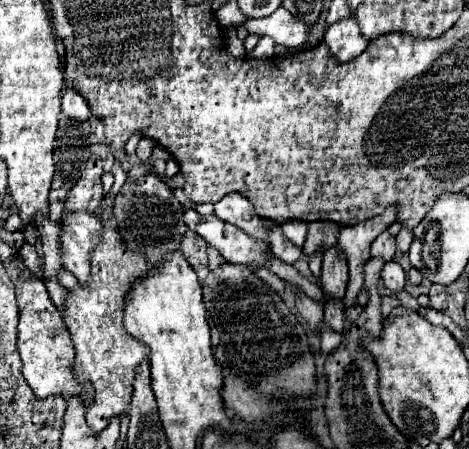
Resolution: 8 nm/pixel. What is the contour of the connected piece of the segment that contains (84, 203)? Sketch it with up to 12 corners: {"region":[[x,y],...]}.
{"region":[[90,156],[64,212],[94,212],[102,200],[102,162]]}

